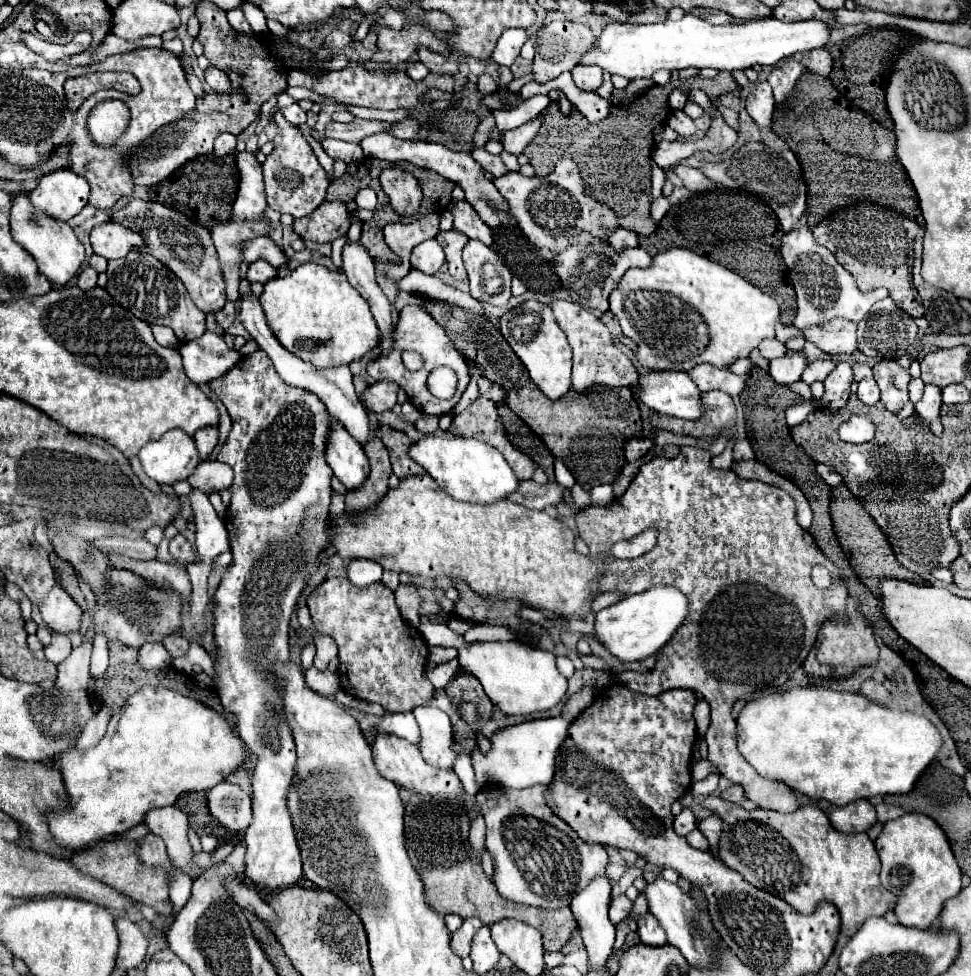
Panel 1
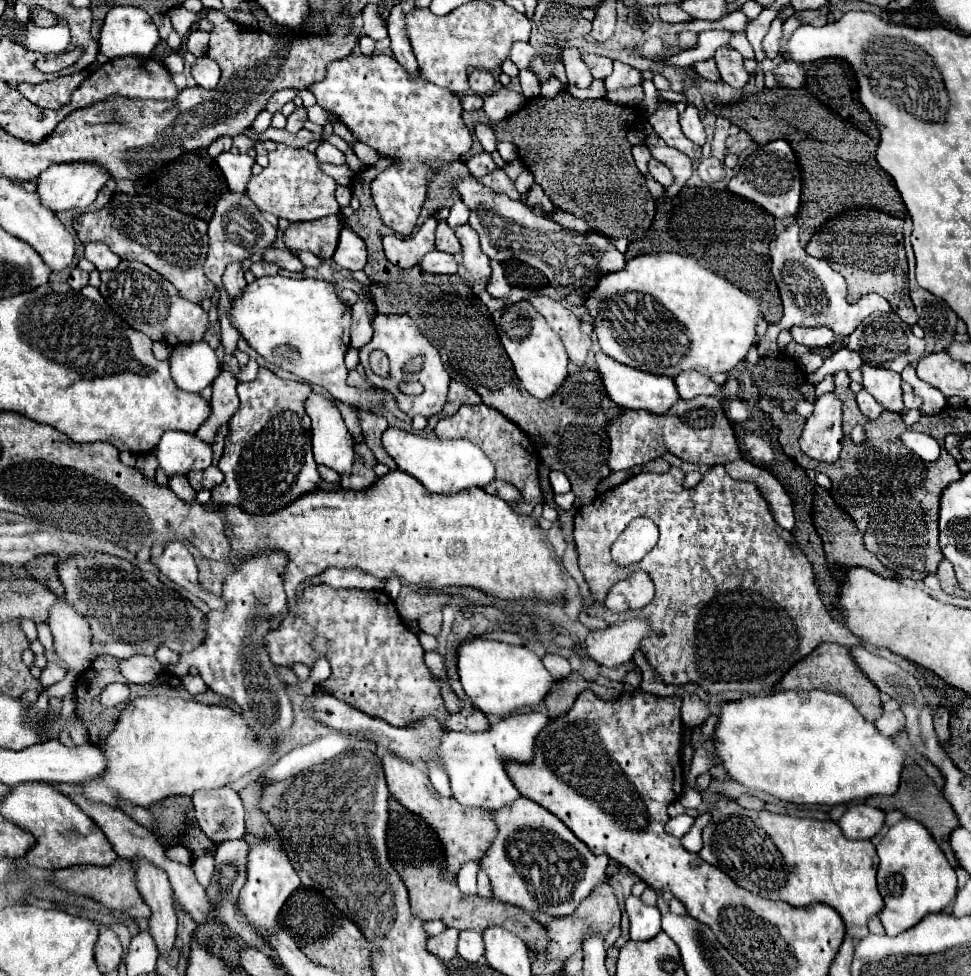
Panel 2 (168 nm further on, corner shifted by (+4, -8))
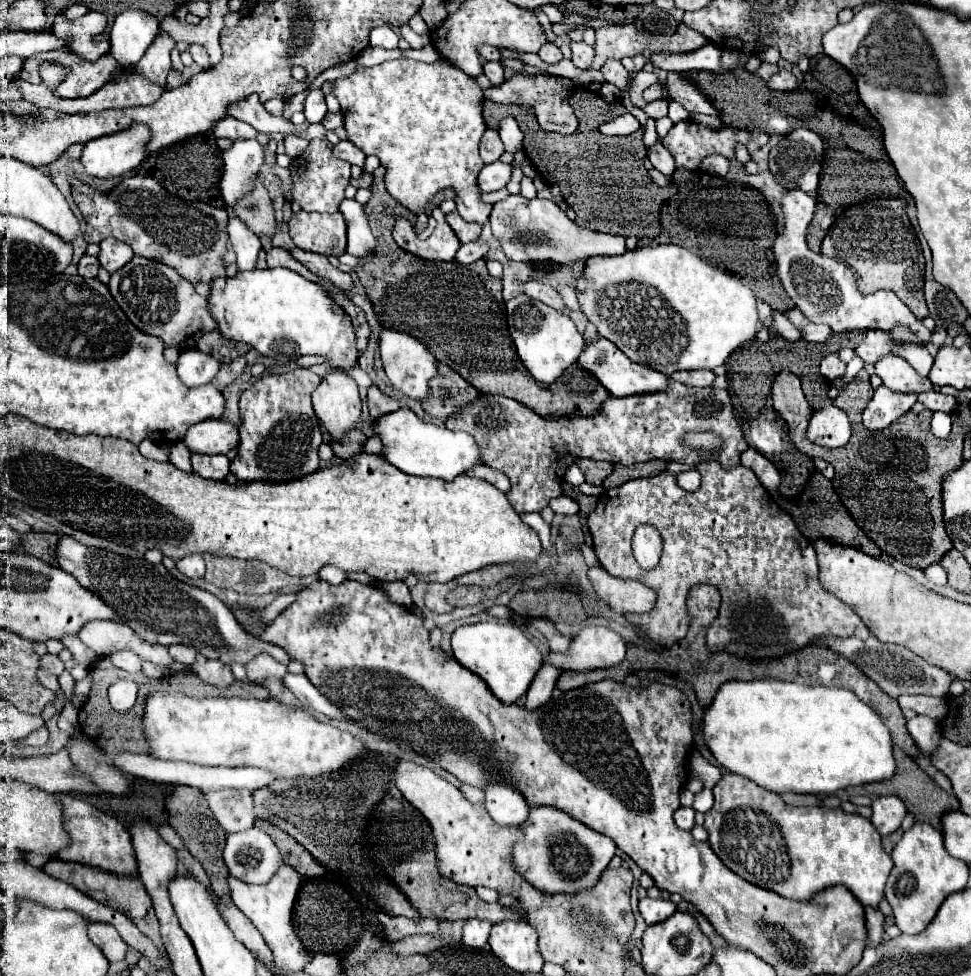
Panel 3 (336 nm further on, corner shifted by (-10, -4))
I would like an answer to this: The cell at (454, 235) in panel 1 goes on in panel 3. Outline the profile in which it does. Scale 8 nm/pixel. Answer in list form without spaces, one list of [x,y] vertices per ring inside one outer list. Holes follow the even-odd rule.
[[[450,212],[450,214],[446,214],[446,222],[448,222],[450,228],[456,232],[458,240],[460,240],[462,244],[478,240],[480,230],[482,230],[478,224],[468,224],[468,222],[464,222],[464,220],[460,218],[458,212]]]

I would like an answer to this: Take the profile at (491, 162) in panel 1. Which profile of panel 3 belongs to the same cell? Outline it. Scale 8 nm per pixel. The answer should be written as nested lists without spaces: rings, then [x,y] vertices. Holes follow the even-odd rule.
[[[486,130],[480,142],[480,158],[484,164],[492,164],[496,162],[500,156],[504,154],[504,146],[502,140],[498,136],[496,130]]]

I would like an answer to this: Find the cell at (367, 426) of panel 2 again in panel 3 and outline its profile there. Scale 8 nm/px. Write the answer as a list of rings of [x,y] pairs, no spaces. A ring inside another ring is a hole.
[[[370,386],[368,390],[368,406],[370,406],[370,416],[372,420],[378,420],[390,412],[396,412],[400,408],[400,402],[396,398],[390,398],[382,394],[376,386]]]

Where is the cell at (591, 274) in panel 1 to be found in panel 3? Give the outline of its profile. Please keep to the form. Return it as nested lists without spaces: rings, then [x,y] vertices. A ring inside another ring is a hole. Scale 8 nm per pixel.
[[[510,194],[492,206],[490,228],[508,260],[556,262],[572,268],[574,262],[586,262],[594,256],[620,256],[626,252],[626,240],[622,236],[582,228],[570,220],[552,200],[528,200],[522,194]]]

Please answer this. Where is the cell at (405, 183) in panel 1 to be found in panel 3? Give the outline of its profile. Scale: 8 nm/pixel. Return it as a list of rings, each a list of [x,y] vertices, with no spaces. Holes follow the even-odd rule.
[[[398,58],[386,60],[376,66],[358,64],[354,74],[334,80],[332,94],[342,106],[348,140],[354,142],[364,154],[374,154],[382,162],[382,166],[386,168],[386,190],[394,200],[398,200],[414,214],[415,230],[422,231],[426,228],[428,215],[424,211],[428,210],[430,200],[440,188],[456,190],[458,214],[466,222],[474,222],[480,226],[488,222],[492,206],[480,200],[480,188],[476,184],[476,178],[484,166],[478,154],[478,146],[482,134],[486,132],[486,124],[482,120],[482,88],[476,84],[474,78],[442,62],[424,64],[410,58]]]

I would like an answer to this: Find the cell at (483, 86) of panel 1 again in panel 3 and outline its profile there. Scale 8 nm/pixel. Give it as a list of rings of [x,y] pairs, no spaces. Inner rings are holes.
[[[484,62],[484,74],[486,74],[486,78],[494,86],[498,86],[498,84],[504,82],[504,70],[502,70],[500,62]]]

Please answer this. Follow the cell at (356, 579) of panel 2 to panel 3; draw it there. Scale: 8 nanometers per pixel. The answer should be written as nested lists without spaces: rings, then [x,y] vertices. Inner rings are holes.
[[[326,566],[326,568],[322,568],[318,574],[320,574],[322,580],[326,580],[326,582],[330,582],[330,584],[342,584],[342,582],[348,580],[348,578],[346,578],[346,572],[340,570],[340,568],[336,568],[336,566]]]

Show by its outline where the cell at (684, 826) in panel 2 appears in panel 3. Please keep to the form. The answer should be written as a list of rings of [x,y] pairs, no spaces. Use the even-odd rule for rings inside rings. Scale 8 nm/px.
[[[678,808],[678,812],[674,812],[674,820],[680,830],[692,830],[694,828],[694,810],[692,808]]]

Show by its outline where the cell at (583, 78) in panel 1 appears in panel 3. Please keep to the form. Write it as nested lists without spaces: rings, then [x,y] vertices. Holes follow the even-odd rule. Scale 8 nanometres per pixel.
[[[572,42],[572,62],[580,70],[590,70],[594,60],[594,48],[586,46],[582,42]]]

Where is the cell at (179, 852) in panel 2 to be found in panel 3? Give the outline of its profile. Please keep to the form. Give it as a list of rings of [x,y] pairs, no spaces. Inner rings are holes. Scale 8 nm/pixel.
[[[160,826],[158,832],[160,832],[160,836],[164,838],[164,842],[168,842],[174,850],[184,850],[184,842],[180,840],[180,836],[178,836],[170,826]]]

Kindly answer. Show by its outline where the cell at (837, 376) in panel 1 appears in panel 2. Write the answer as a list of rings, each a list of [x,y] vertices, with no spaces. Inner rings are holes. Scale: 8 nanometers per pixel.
[[[824,394],[816,400],[812,416],[800,434],[800,448],[818,462],[834,462],[842,448],[842,402],[836,394]]]

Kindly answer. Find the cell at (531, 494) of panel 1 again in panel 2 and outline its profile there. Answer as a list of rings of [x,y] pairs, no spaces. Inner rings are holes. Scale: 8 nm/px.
[[[492,480],[492,484],[488,484],[486,492],[494,494],[494,496],[498,496],[498,498],[506,500],[506,502],[520,500],[520,492],[518,492],[518,490],[516,490],[512,484],[508,484],[508,482],[502,482],[502,480]]]

